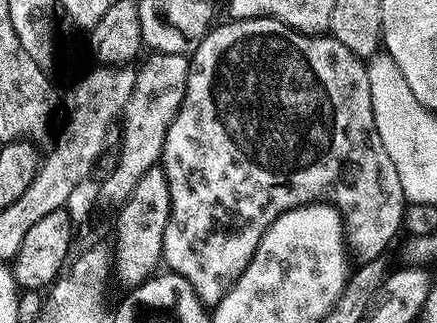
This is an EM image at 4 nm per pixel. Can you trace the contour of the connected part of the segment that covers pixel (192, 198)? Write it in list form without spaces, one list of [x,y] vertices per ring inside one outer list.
[[[276,17],[226,19],[223,25],[215,24],[210,29],[192,54],[186,94],[180,103],[178,114],[166,128],[160,158],[160,167],[166,172],[170,192],[170,218],[164,231],[162,260],[169,272],[178,273],[188,279],[188,283],[192,283],[203,305],[213,307],[222,300],[223,295],[234,285],[234,280],[244,271],[244,267],[248,267],[260,239],[270,230],[270,224],[289,209],[322,202],[332,203],[342,215],[347,250],[358,263],[379,260],[383,256],[382,252],[393,243],[394,236],[400,233],[402,213],[408,202],[402,190],[400,175],[396,171],[396,163],[392,163],[374,122],[366,66],[367,62],[363,58],[344,47],[344,43],[340,43],[335,37],[302,33],[299,29],[291,29]]]

